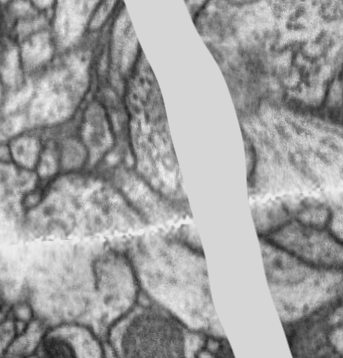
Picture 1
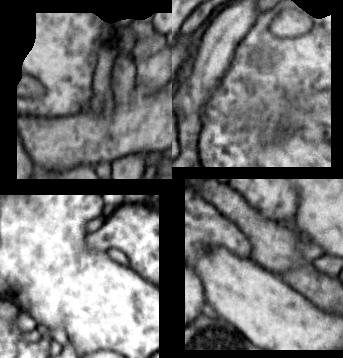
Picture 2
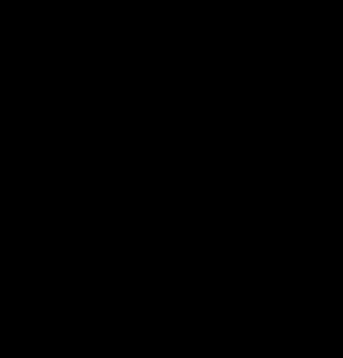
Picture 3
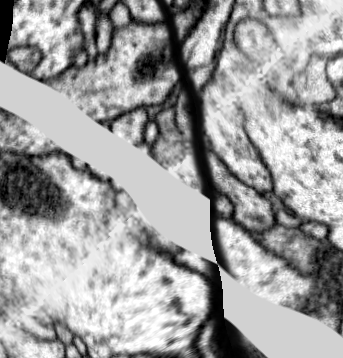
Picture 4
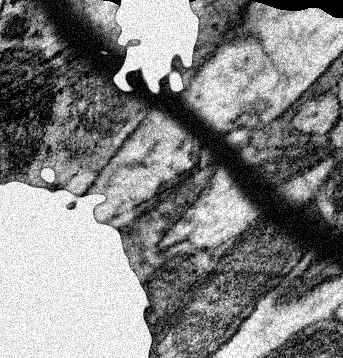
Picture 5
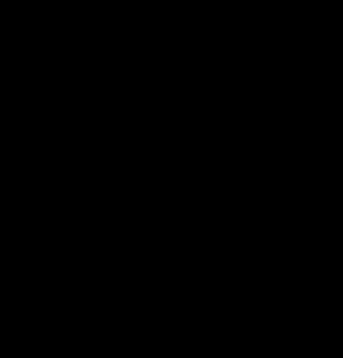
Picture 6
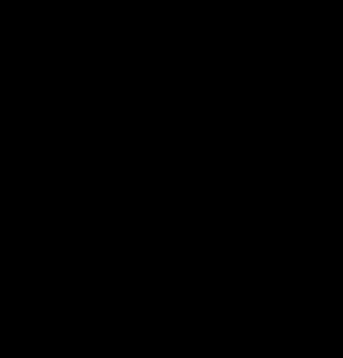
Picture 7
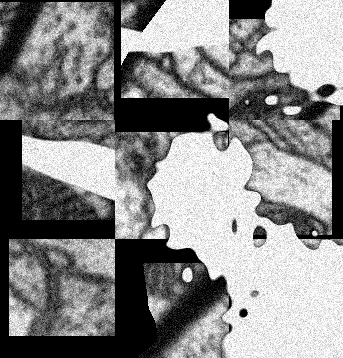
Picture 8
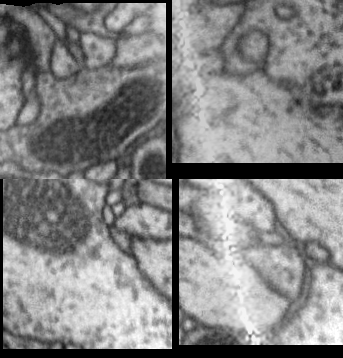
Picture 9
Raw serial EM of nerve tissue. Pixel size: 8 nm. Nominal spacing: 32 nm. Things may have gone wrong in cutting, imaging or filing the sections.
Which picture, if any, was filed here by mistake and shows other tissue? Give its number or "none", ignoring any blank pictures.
5

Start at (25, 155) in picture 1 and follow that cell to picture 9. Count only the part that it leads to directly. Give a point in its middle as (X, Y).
(99, 175)

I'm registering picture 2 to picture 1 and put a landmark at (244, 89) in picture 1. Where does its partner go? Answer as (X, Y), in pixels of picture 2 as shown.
(273, 125)

